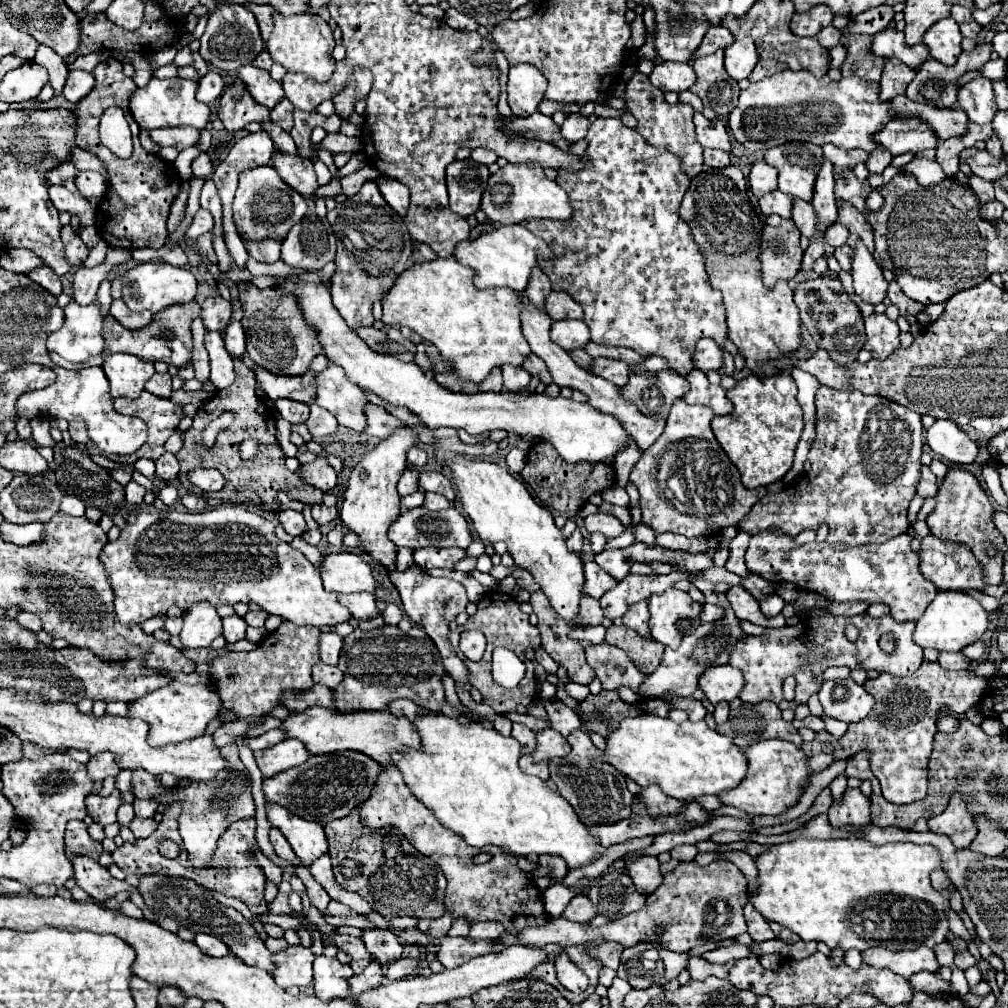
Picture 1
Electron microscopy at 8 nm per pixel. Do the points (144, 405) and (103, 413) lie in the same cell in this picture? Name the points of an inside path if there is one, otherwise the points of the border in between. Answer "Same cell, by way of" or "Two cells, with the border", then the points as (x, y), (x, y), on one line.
Two cells, with the border (106, 455), (131, 455), (147, 441), (147, 425), (145, 420), (117, 413), (113, 408), (113, 398)

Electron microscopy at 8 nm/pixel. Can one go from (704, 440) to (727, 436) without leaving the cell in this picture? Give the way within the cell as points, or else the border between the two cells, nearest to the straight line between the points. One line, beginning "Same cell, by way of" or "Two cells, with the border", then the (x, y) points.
Two cells, with the border (715, 416), (711, 422), (712, 431), (724, 453), (738, 468), (742, 485), (746, 489), (757, 489), (758, 487), (766, 486)

